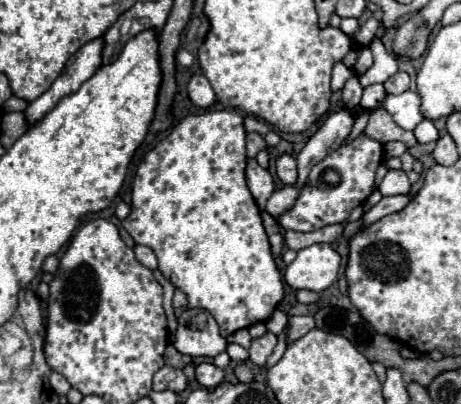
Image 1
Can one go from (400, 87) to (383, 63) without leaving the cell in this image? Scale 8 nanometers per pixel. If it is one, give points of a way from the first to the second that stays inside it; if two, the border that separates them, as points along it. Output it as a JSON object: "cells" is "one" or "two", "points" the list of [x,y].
{"cells":"two","points":[[383,84],[390,77],[392,77],[392,75],[395,75],[401,68]]}

